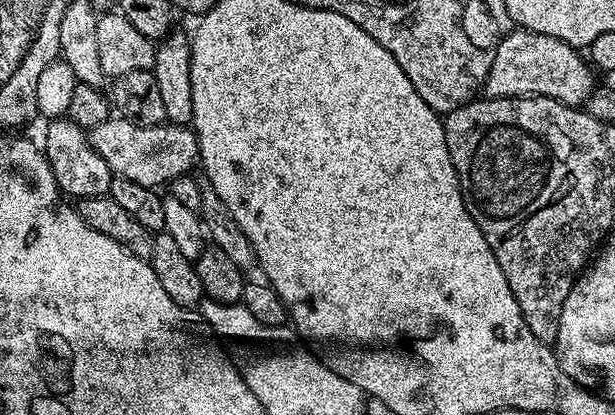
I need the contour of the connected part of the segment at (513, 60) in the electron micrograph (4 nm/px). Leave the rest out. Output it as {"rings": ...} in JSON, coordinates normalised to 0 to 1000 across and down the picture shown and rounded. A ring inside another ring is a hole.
{"rings":[[[833,72],[816,89],[805,116],[798,176],[792,183],[789,222],[800,231],[885,231],[914,251],[953,253],[969,210],[963,166],[927,106],[886,82]]]}

